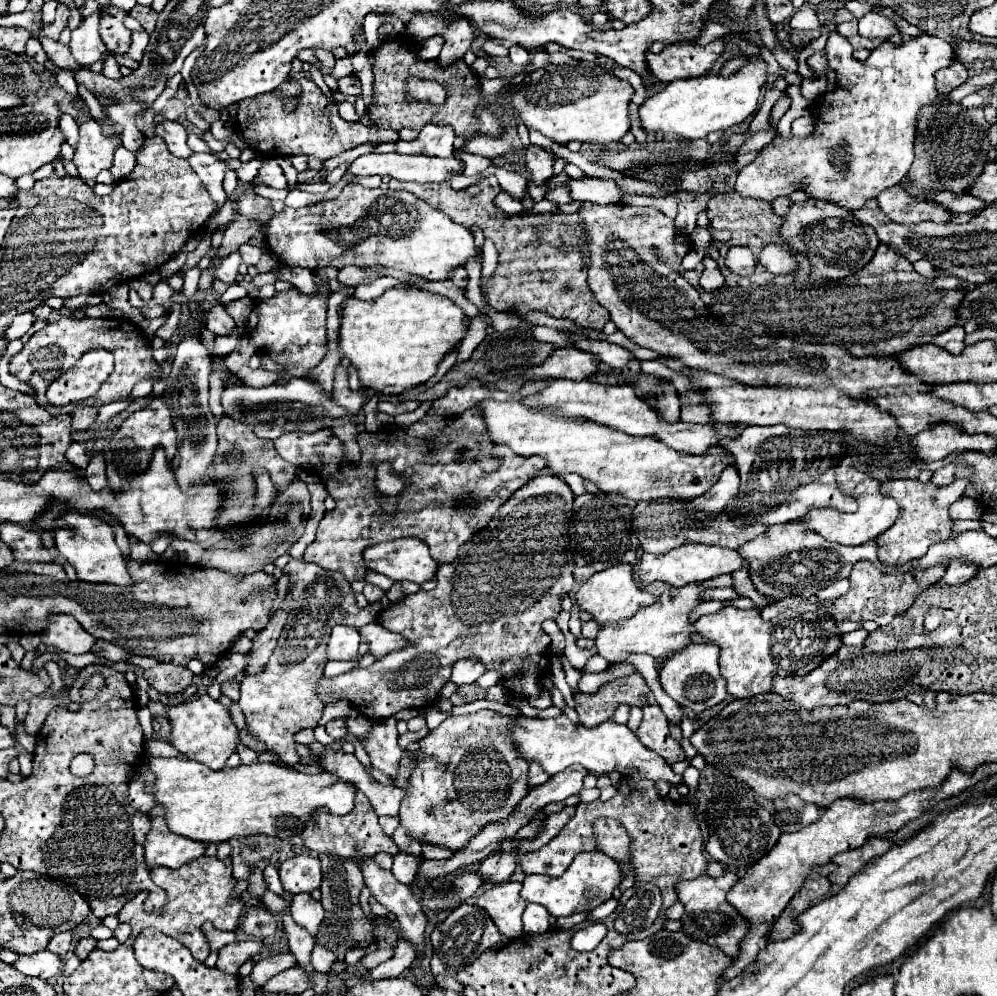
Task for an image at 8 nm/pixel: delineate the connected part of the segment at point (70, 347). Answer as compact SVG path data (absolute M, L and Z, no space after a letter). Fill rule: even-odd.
M52 310L47 318L47 326L39 332L35 332L27 344L23 344L21 352L15 354L9 360L9 368L11 374L17 376L19 380L27 382L29 386L33 386L37 390L37 402L47 402L45 400L45 392L47 386L51 384L51 380L55 380L55 376L61 376L67 368L71 368L71 364L75 364L75 360L79 356L83 356L83 352L87 352L87 348L107 348L113 352L115 356L115 370L109 376L109 380L103 384L103 388L99 390L99 404L109 404L115 400L125 400L129 398L133 386L143 380L143 378L159 378L159 364L151 358L151 348L147 346L147 338L139 332L139 328L133 328L133 324L129 320L123 318L75 318L75 316L65 316L58 310Z

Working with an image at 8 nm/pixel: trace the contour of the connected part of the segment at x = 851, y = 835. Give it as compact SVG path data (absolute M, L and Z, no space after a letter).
M955 768L941 786L915 790L915 792L901 796L899 800L887 800L887 802L865 802L865 800L853 800L853 798L839 798L831 806L821 808L819 818L813 824L809 824L797 832L781 834L777 846L765 858L761 858L757 864L753 864L737 880L737 884L727 892L727 902L751 924L751 928L739 944L739 956L723 972L721 978L731 980L735 974L739 974L747 964L751 964L757 958L761 938L767 936L771 924L779 918L783 908L793 898L793 894L801 888L805 876L813 870L813 866L827 864L835 854L863 846L863 842L871 834L897 832L909 820L919 818L925 810L931 810L935 800L945 800L945 798L959 794L965 788L973 786L975 780L979 780L977 776L979 776L979 772L967 774L967 772L961 772Z

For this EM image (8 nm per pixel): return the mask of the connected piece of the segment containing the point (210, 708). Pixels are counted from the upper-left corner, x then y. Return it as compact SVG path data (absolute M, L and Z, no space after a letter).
M205 694L205 696L199 696L195 700L189 700L189 702L169 706L167 718L171 722L169 742L183 756L187 756L191 760L197 760L197 762L203 762L211 770L221 770L225 766L227 758L235 752L235 746L239 742L237 726L233 724L227 708L223 708L223 704L219 704L211 696Z

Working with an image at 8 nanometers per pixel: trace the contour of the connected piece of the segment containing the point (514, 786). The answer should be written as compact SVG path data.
M479 710L475 714L451 716L443 720L419 742L419 756L413 760L417 766L409 774L407 786L403 788L399 818L409 836L427 844L439 844L453 850L465 848L469 844L467 840L477 836L485 826L509 818L529 792L529 762L515 748L511 738L511 718L491 710Z

